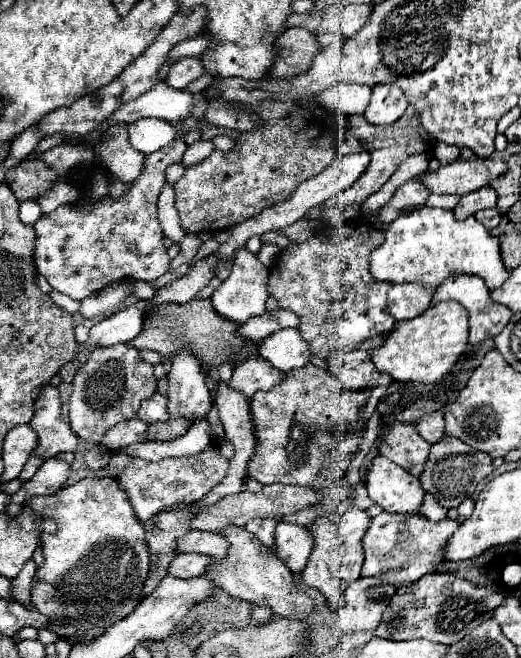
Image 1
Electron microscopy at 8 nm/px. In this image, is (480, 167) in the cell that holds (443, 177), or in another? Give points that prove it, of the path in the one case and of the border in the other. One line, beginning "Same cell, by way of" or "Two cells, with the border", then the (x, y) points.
Same cell, by way of (463, 171)

